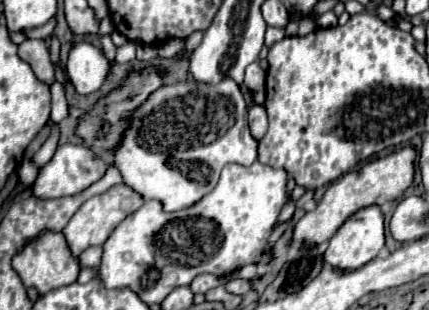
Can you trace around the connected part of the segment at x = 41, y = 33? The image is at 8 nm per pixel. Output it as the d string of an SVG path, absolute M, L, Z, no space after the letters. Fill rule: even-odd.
M57 17L49 19L49 23L45 23L43 27L32 30L23 30L23 33L31 39L44 39L49 37L54 32L55 27L57 27Z

